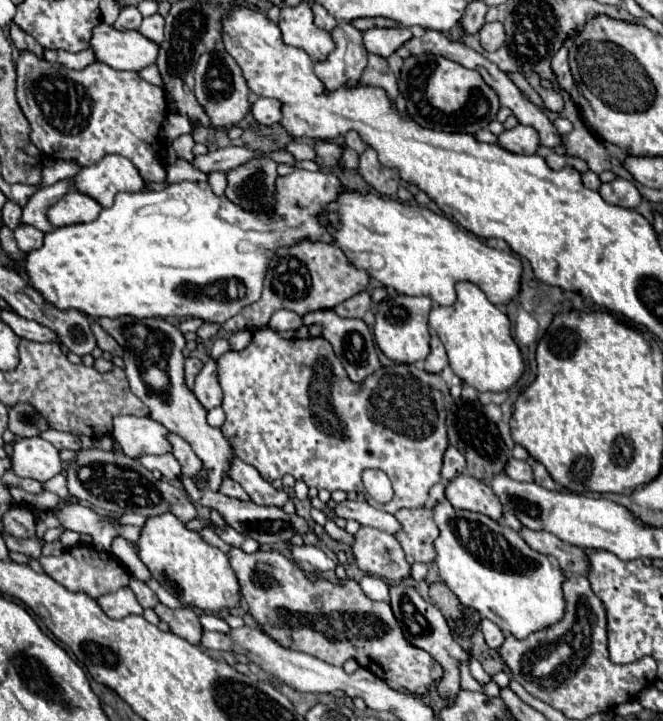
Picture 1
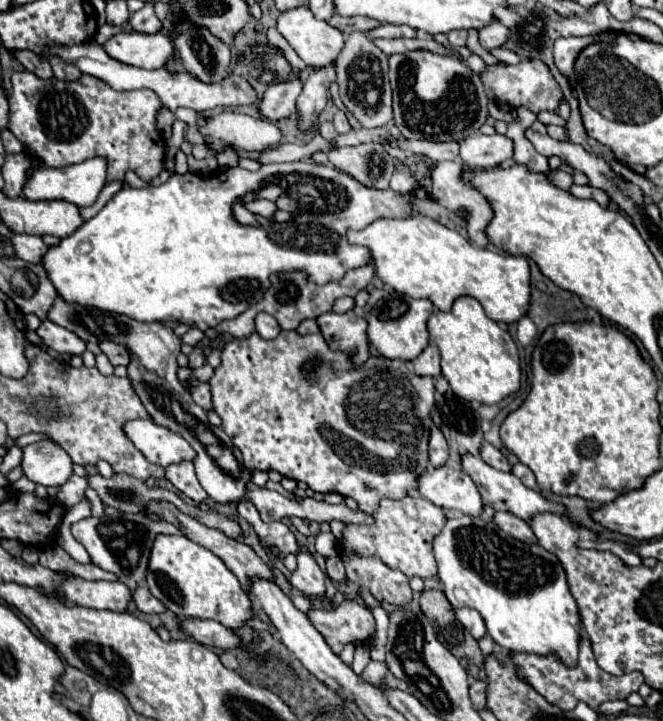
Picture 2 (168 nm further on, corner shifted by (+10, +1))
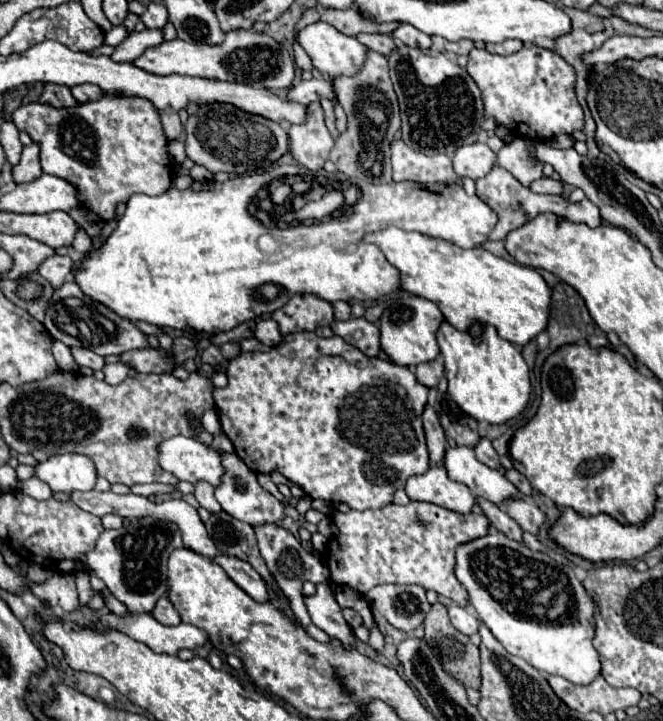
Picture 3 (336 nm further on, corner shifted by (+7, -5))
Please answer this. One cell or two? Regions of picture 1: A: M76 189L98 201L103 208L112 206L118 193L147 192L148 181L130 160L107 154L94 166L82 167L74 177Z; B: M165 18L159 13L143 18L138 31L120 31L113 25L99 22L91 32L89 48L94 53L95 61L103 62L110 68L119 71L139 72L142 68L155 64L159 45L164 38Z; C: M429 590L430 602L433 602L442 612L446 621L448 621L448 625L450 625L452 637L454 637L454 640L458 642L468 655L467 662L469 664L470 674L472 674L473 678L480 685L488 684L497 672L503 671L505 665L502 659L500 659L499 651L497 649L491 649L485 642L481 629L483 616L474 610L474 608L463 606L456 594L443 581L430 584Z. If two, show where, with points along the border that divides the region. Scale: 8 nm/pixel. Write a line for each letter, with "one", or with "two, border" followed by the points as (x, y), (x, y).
A: one
B: two, border (136, 31), (139, 31), (158, 45)
C: two, border (468, 656), (472, 654), (492, 677)

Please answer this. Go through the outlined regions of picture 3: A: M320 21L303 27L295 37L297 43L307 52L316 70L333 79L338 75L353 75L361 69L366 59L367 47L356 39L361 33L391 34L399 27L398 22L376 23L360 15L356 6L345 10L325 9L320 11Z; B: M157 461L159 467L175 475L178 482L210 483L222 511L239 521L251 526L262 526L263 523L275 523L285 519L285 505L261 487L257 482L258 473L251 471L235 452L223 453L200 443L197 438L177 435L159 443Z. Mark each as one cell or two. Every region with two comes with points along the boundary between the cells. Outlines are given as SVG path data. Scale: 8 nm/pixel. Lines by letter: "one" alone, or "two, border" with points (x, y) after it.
A: two, border (320, 21), (324, 20), (341, 33), (355, 37)
B: two, border (218, 451), (223, 471), (218, 484), (214, 488)

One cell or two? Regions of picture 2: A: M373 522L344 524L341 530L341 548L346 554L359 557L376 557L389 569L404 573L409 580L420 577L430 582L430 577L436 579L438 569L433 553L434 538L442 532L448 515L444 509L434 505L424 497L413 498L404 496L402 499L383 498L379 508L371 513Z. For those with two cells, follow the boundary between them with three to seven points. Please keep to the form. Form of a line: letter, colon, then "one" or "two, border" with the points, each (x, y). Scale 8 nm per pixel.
A: one

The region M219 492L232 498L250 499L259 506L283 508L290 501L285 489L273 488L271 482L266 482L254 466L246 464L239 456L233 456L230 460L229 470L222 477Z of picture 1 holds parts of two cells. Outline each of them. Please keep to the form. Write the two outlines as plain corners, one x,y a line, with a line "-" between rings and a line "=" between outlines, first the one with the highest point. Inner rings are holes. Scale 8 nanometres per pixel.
233,456
230,460
227,476
238,482
248,494
252,502
259,506
279,506
283,508
290,501
285,489
276,490
271,482
266,482
258,470
246,464
239,456
=
223,476
222,482
219,487
219,492
232,498
239,498
242,500
248,500
248,494
238,482
234,481
230,476

